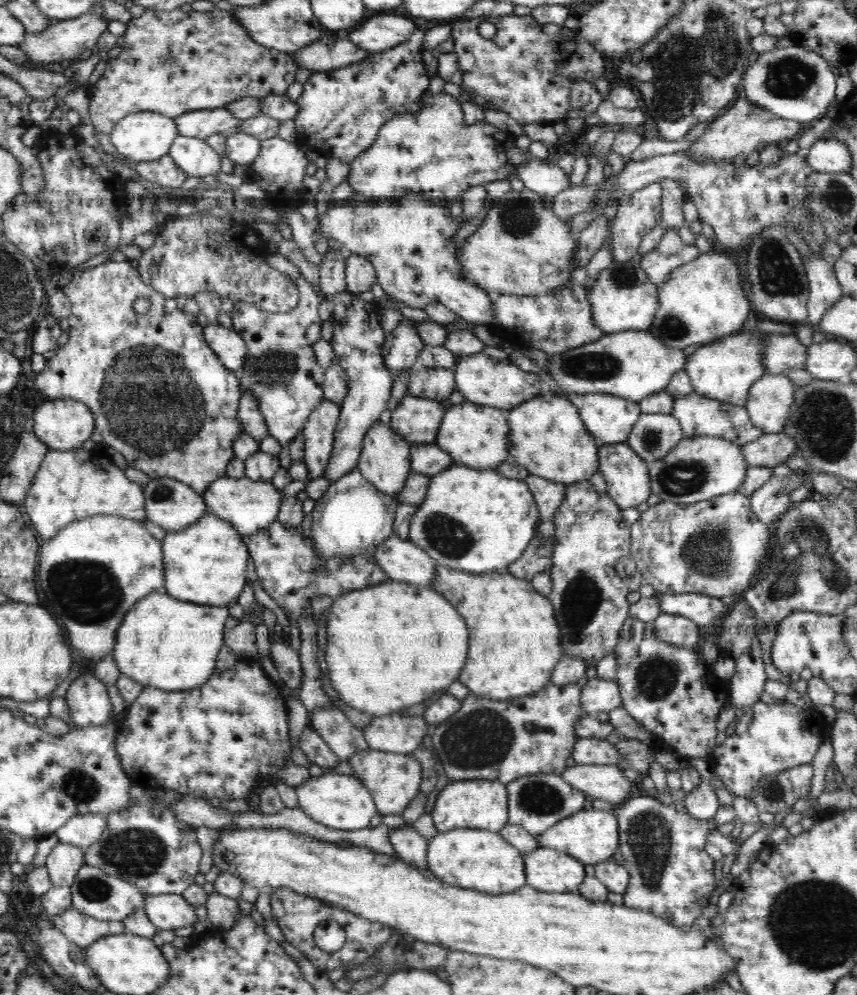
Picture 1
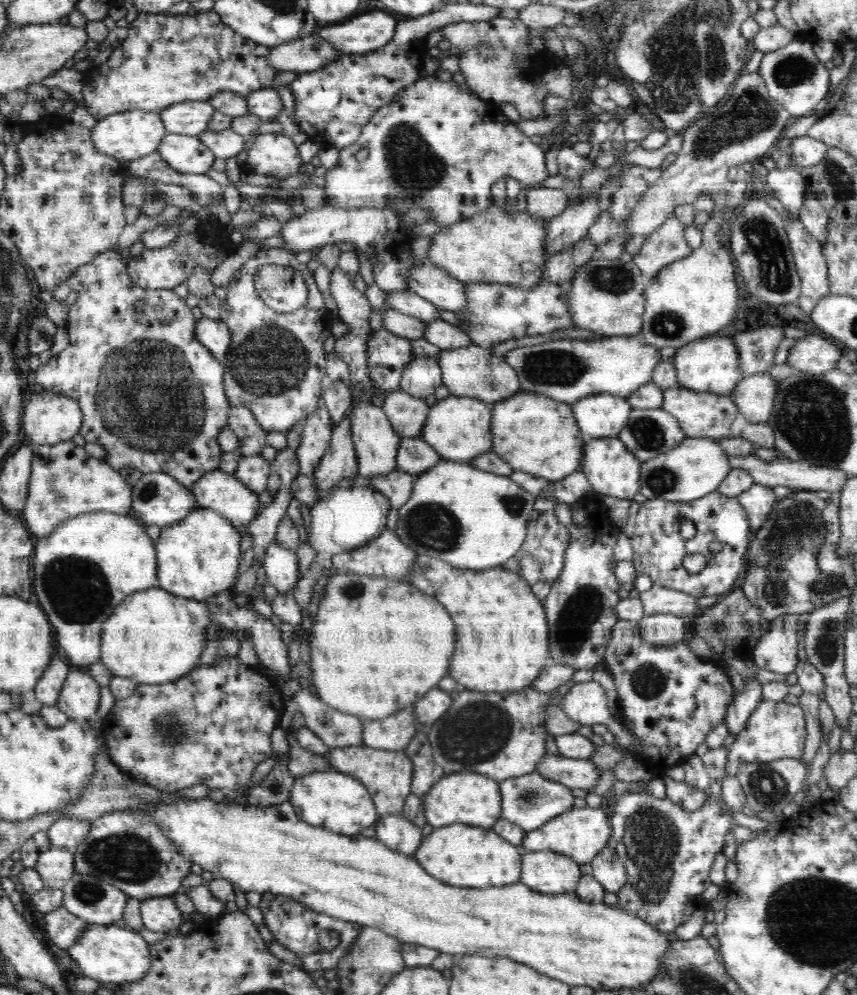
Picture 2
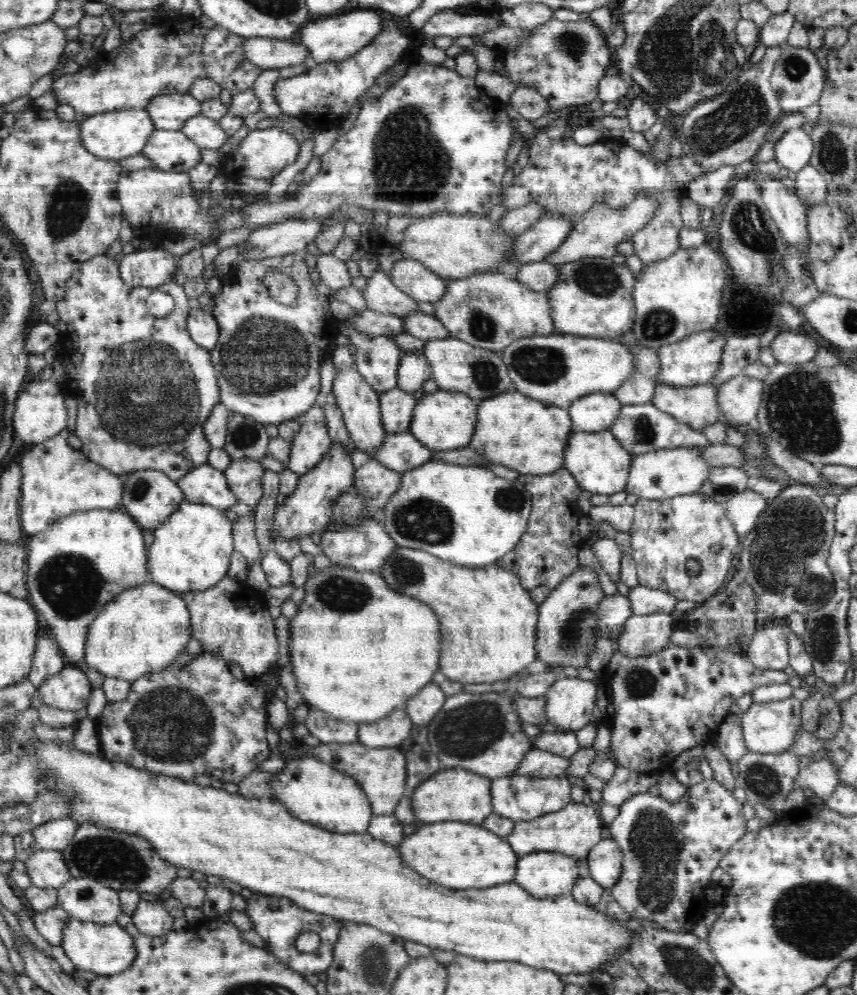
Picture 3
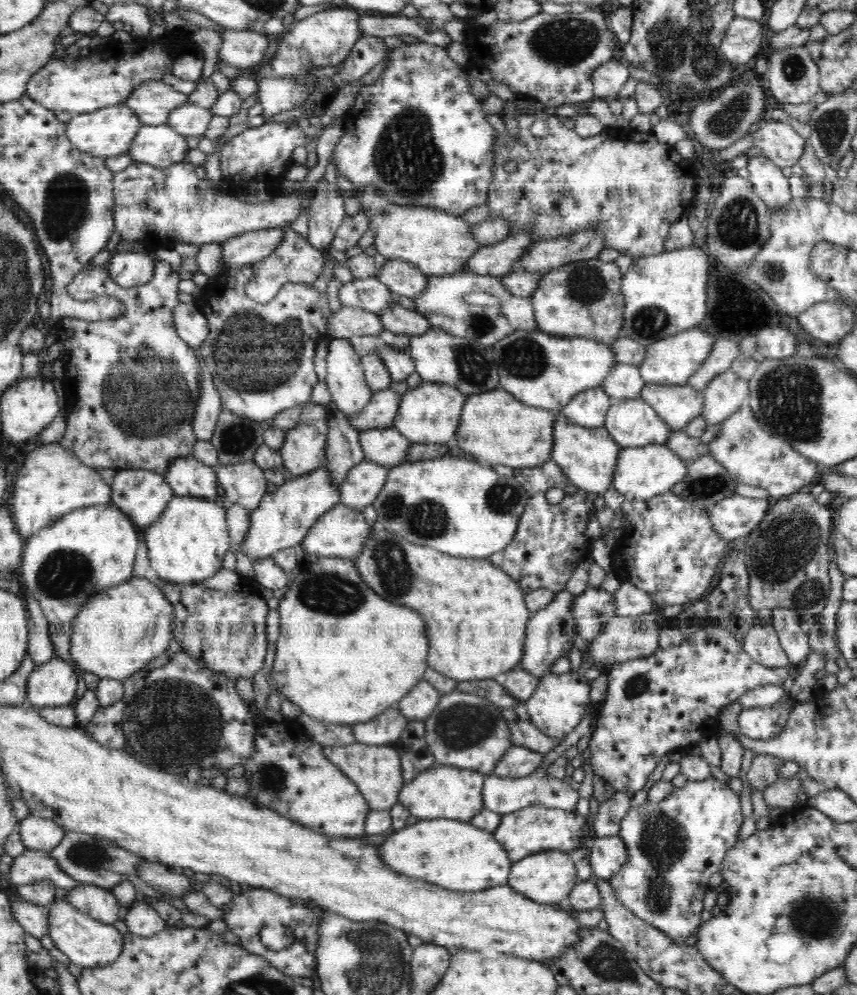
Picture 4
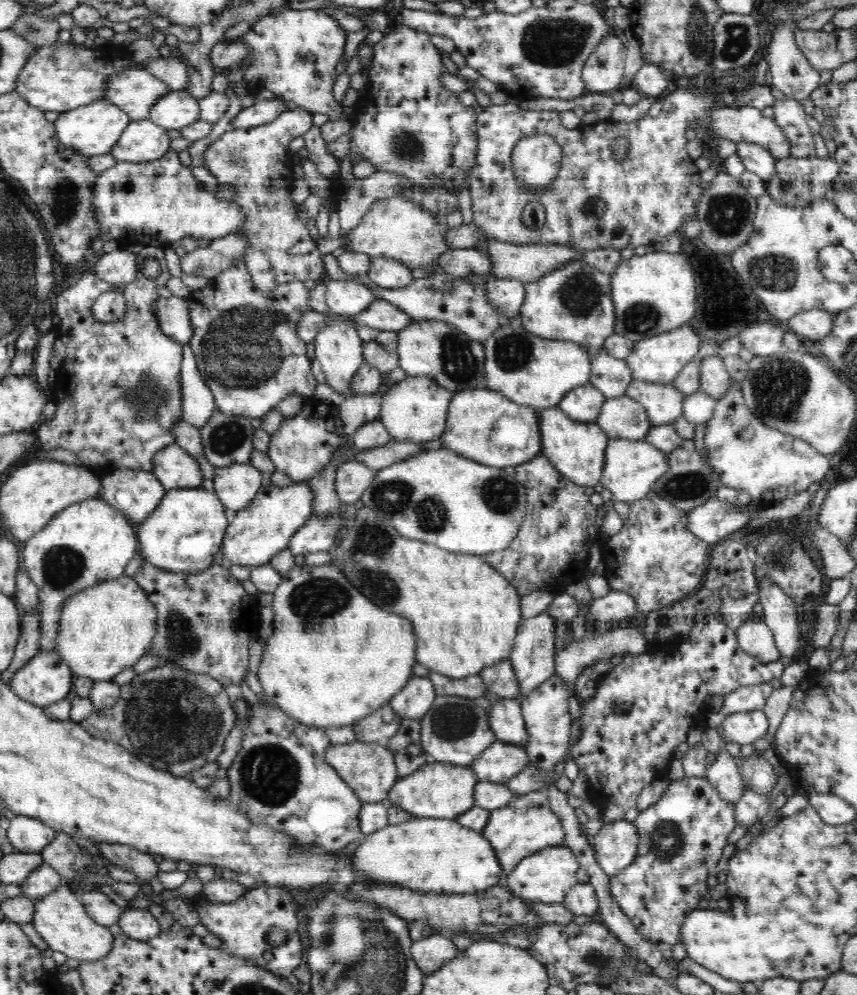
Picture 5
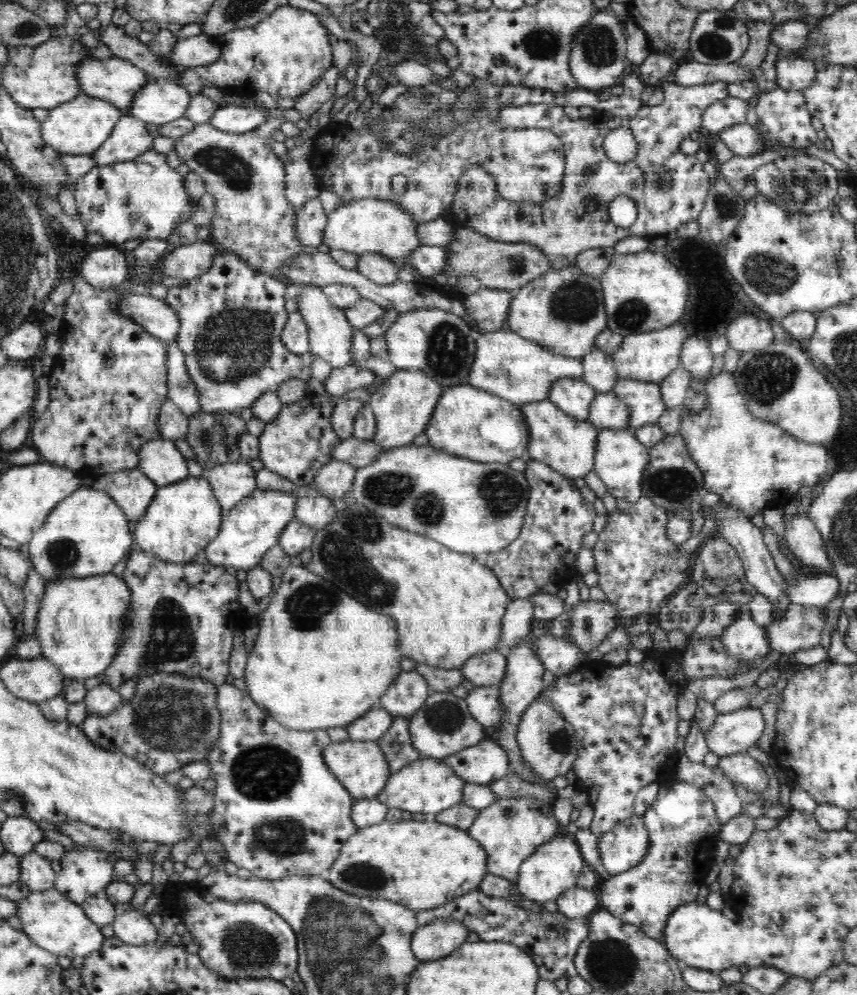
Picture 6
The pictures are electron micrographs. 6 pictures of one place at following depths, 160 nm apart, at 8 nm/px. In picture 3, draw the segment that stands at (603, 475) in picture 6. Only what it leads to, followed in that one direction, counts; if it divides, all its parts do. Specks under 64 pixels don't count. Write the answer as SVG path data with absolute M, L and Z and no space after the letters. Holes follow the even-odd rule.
M696 446L658 449L632 456L625 491L648 500L662 500L678 495L698 493L700 485L708 480L708 474L712 470Z

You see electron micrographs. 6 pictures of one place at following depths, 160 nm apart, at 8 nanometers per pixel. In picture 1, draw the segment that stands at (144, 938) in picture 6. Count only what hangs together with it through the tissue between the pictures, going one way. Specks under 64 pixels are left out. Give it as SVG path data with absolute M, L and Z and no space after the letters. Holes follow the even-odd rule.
M182 895L147 896L143 908L148 919L160 930L174 931L199 922L195 908Z

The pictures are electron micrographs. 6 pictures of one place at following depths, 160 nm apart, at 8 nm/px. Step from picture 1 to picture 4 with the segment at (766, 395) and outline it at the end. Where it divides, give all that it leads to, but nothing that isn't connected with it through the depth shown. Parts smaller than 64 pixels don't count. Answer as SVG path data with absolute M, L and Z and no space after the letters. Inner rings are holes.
M730 368L714 377L703 392L701 415L708 426L720 425L728 420L750 398L748 381L739 378Z

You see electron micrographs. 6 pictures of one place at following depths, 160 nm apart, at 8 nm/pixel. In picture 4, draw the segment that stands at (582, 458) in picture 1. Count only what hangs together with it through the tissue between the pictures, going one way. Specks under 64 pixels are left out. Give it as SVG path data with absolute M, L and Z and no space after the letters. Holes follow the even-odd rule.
M496 388L492 389L492 392L484 394L468 395L453 444L458 445L464 453L471 456L475 461L492 468L498 464L512 469L538 468L544 462L552 460L551 450L554 442L555 424L555 412L520 403L512 394L504 391L504 389Z

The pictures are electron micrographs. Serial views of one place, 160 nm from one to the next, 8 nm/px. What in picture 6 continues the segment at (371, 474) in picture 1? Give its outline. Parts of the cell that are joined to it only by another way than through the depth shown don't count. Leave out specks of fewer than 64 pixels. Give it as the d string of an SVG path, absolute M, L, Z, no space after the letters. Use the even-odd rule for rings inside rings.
M314 284L301 285L301 294L297 296L298 312L308 327L309 351L324 359L332 368L340 368L354 364L351 357L351 344L355 328L348 322L345 312L332 304L330 297L322 291L322 287Z

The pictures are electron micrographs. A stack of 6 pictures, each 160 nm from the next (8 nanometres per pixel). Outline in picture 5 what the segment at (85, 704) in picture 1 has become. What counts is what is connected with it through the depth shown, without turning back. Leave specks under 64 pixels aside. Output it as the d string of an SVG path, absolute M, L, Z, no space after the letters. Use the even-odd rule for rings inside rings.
M40 651L12 676L9 687L22 700L45 707L62 700L72 690L75 677L56 651Z

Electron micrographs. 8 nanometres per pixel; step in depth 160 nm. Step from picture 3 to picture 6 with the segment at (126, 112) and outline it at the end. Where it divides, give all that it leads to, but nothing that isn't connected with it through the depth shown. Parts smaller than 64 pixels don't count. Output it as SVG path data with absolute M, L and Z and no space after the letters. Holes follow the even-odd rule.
M80 93L67 103L49 110L41 123L41 137L48 146L58 152L71 155L93 153L110 136L116 122L124 112L108 101Z

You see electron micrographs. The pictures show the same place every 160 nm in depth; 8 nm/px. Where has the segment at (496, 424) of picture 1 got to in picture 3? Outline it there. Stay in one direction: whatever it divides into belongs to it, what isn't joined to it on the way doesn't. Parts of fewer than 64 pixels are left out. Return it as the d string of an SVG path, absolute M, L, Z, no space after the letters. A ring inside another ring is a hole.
M437 391L423 394L414 408L410 433L420 443L433 451L448 452L455 448L469 446L478 422L480 401L460 392Z

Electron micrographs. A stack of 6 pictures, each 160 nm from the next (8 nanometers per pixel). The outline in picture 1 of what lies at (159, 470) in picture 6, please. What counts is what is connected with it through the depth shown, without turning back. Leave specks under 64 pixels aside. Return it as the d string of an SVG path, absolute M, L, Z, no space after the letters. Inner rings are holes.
M220 477L213 480L210 486L201 494L206 506L212 514L228 521L232 527L246 539L268 528L271 522L277 520L277 514L283 499L281 491L272 485L271 481L256 482L248 477L239 479Z

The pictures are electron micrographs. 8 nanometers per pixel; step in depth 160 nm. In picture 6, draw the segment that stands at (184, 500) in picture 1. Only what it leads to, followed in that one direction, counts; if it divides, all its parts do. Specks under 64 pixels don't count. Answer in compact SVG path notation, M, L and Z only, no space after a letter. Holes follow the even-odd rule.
M137 468L103 475L92 487L108 494L129 521L139 521L144 516L158 488Z

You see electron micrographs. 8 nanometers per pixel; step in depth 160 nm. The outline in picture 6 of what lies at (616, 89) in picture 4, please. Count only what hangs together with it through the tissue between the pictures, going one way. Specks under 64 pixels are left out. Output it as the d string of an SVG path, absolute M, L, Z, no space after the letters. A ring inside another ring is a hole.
M598 9L573 40L570 72L582 89L599 91L620 85L623 81L622 74L626 66L629 66L626 61L626 50L624 22L616 16L616 13L608 9Z

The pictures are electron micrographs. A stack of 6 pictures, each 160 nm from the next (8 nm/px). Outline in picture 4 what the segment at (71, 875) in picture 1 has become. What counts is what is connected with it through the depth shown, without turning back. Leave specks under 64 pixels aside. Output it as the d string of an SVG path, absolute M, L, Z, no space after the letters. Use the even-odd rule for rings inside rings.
M26 849L24 854L17 856L11 864L10 882L16 887L42 880L52 882L60 892L72 891L79 882L66 872L60 871L57 862L49 852Z

